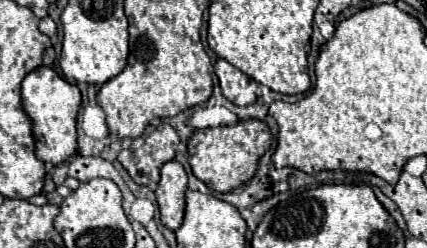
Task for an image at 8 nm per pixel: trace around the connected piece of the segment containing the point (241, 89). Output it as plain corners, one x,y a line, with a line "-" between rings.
218,60
214,66
214,72
220,80
220,88
222,94
236,106
248,106
252,102
256,102
256,90
258,84
246,76
244,72
240,72
236,66
232,66
226,60

